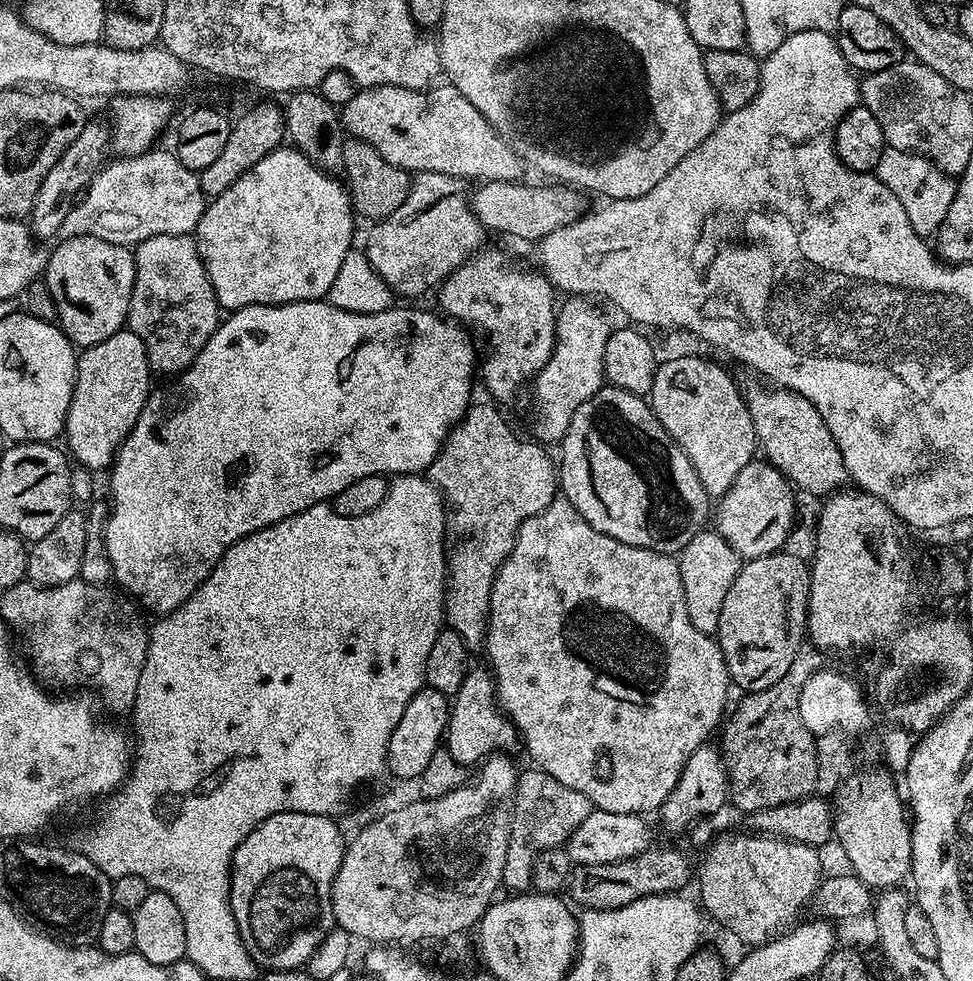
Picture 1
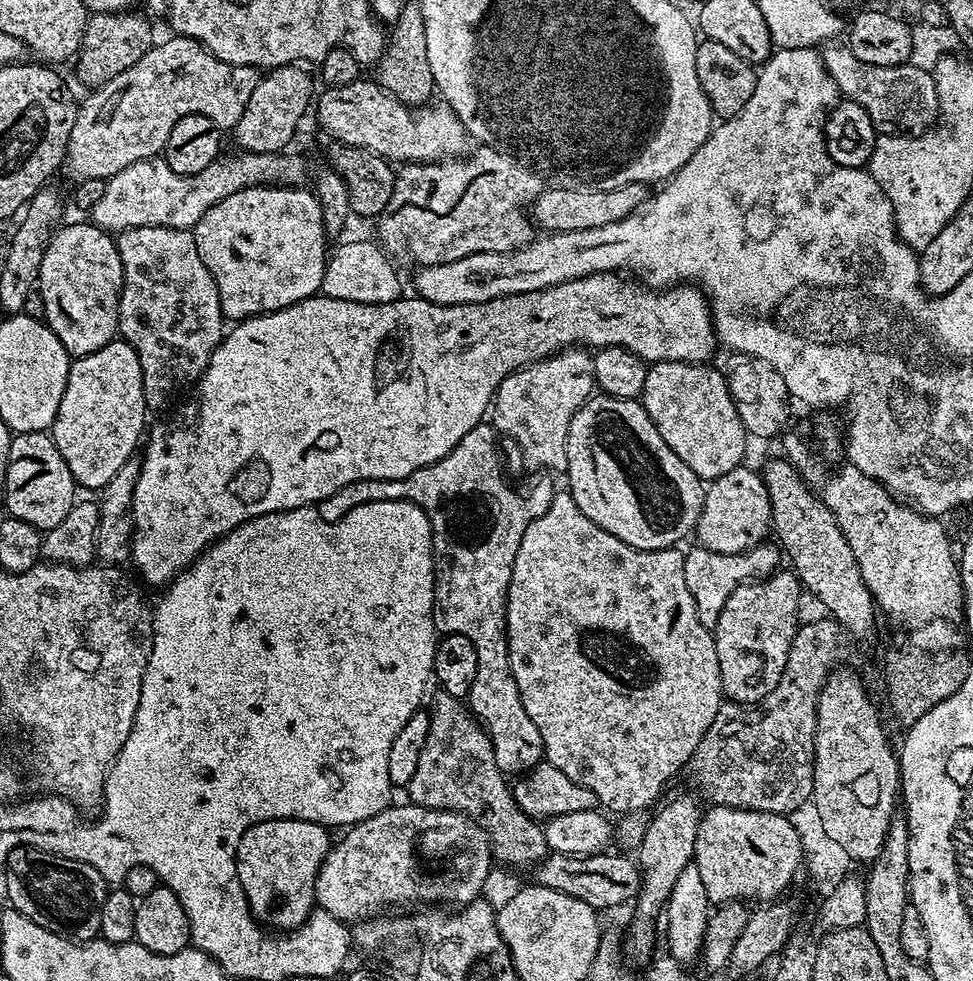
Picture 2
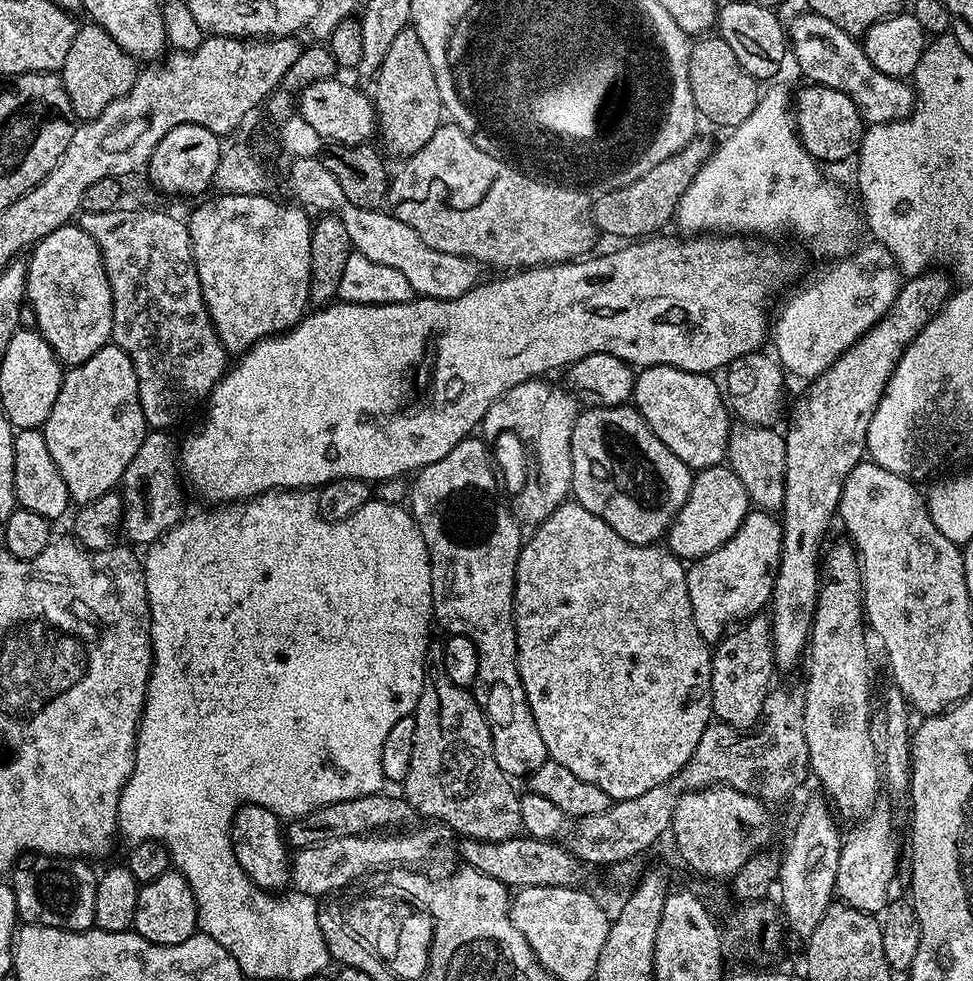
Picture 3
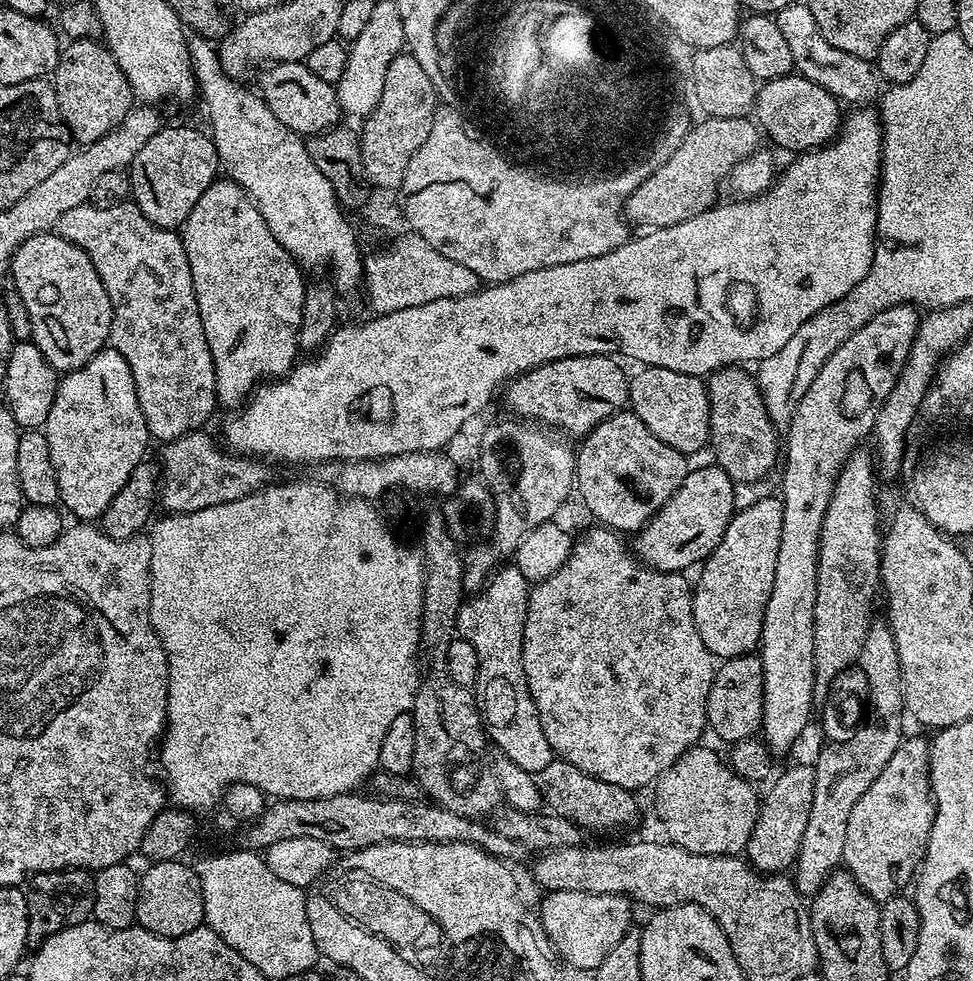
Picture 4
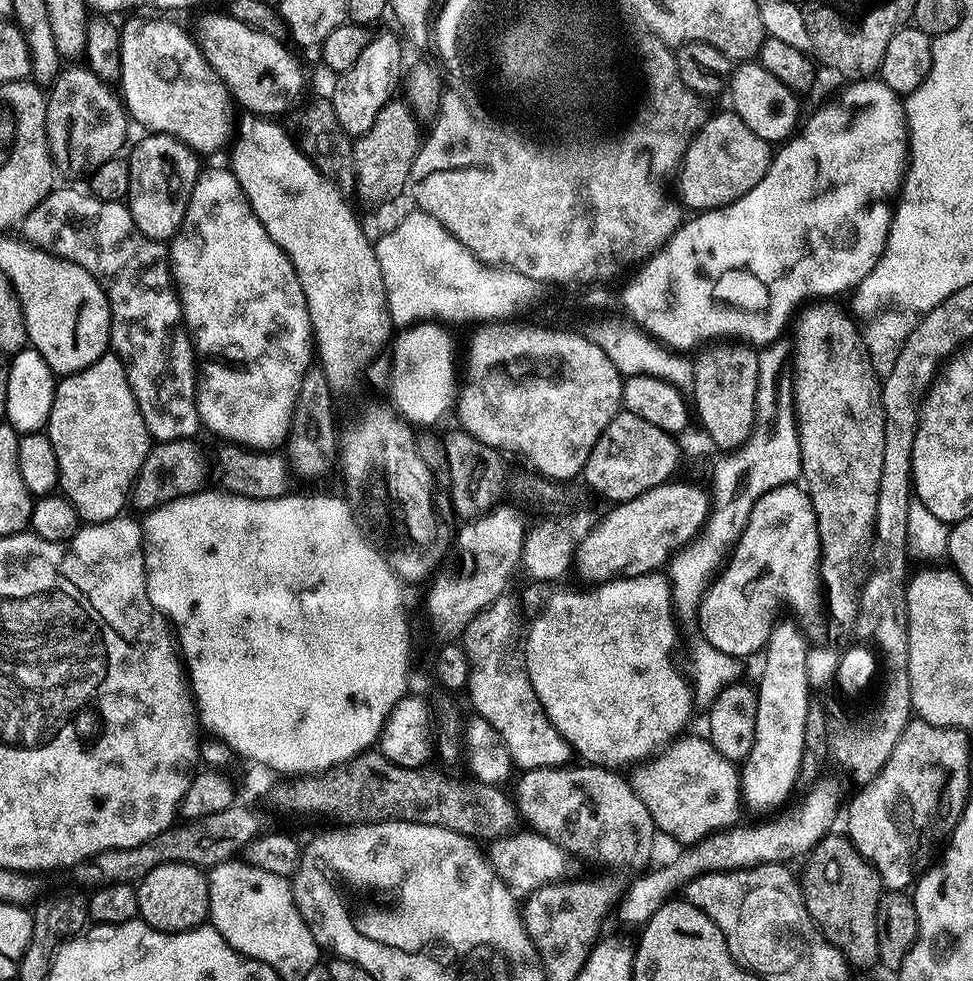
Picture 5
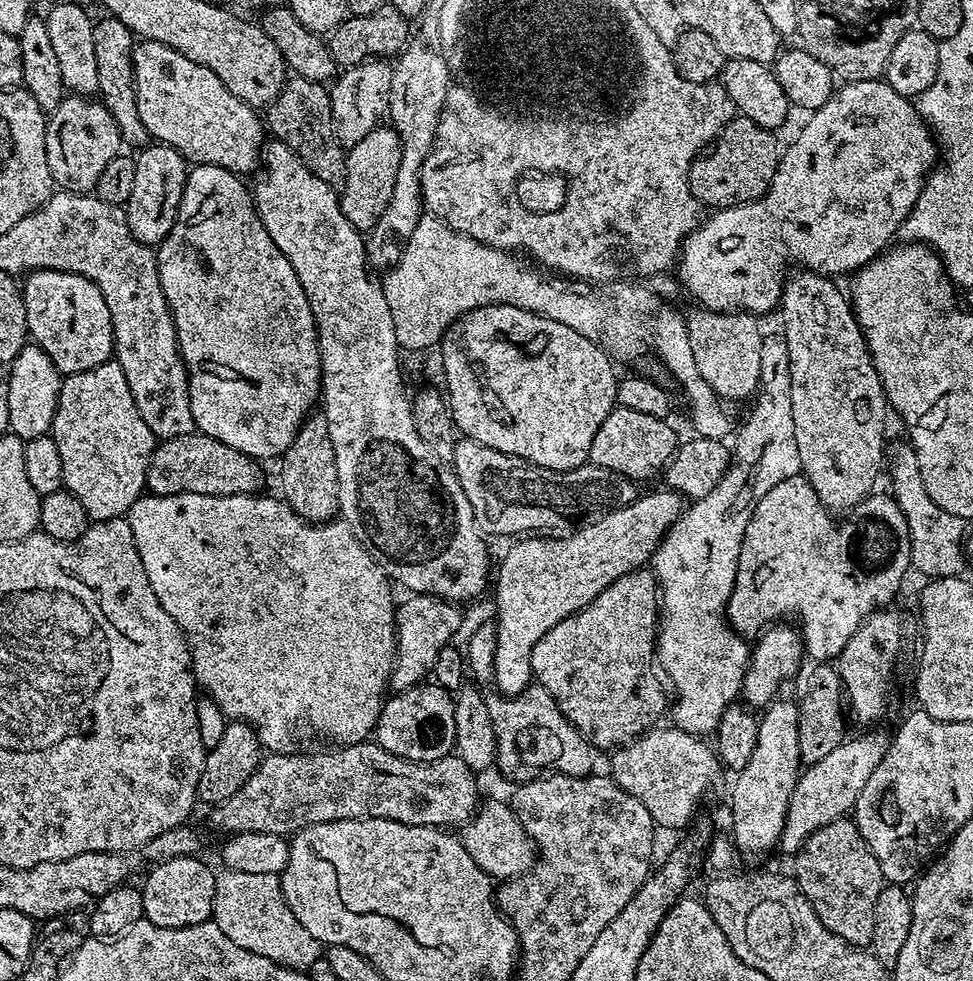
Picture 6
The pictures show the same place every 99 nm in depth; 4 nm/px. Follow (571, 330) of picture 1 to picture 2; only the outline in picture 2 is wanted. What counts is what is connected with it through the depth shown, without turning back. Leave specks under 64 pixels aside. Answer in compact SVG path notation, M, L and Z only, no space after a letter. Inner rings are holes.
M580 346L566 348L502 378L490 405L490 423L501 437L509 436L534 467L553 468L554 471L563 473L568 466L566 442L570 434L570 418L574 418L576 411L593 395L595 382L592 356Z

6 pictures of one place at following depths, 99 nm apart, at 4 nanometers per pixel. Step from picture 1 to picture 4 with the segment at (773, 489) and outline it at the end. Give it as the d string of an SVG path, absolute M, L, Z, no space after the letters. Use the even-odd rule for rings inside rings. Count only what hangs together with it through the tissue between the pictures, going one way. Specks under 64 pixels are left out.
M708 462L705 468L693 467L686 474L686 478L682 482L682 486L676 491L671 498L658 510L656 513L648 519L648 523L640 529L639 532L635 533L634 540L636 540L636 548L634 544L634 555L641 564L658 570L659 572L679 572L681 574L687 573L687 568L695 569L697 566L703 565L704 561L707 560L708 555L716 549L718 542L722 542L722 534L726 534L726 526L732 520L732 513L737 511L736 503L734 502L734 494L736 493L736 484L726 474L726 470L722 470L715 462Z

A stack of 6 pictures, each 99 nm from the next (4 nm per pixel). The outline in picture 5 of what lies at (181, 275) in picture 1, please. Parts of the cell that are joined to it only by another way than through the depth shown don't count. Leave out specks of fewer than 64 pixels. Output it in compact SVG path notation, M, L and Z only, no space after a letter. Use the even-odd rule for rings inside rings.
M60 187L30 210L22 225L22 236L29 244L82 266L102 286L112 315L114 351L124 363L130 390L134 390L148 435L156 442L192 440L195 432L202 428L196 405L198 353L184 323L184 311L172 276L169 245L163 240L146 238L146 234L134 226L127 203L102 202L87 190L79 192L76 188Z

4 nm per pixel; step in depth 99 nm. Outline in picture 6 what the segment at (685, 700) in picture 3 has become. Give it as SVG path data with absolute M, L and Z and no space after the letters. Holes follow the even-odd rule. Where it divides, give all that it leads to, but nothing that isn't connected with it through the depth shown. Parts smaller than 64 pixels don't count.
M642 567L637 572L619 576L613 584L606 586L606 590L602 590L602 594L598 594L598 598L594 598L594 602L590 602L582 610L570 614L570 618L558 622L558 626L554 626L549 632L542 634L542 638L534 646L534 650L532 651L532 675L535 683L539 687L545 688L550 694L550 698L558 706L560 713L587 738L593 749L600 750L600 748L608 748L607 750L615 750L629 744L637 736L641 736L645 730L653 727L659 721L656 719L663 712L665 715L666 700L664 704L664 692L660 689L659 682L656 681L657 673L655 671L653 671L654 673L651 672L651 668L654 668L654 657L656 654L656 629L658 627L659 612L660 589L656 583L656 574L647 567Z

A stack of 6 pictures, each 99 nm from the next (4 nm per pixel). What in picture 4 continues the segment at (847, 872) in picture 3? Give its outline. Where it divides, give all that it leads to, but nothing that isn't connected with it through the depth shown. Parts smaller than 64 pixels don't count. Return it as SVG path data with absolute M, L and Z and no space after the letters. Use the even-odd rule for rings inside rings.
M912 736L901 739L898 750L890 757L890 762L870 782L870 790L858 798L854 810L850 810L850 822L846 822L846 846L844 847L843 867L862 886L862 890L872 900L883 902L897 895L904 887L913 883L928 848L928 839L932 829L932 817L936 814L936 805L932 799L932 785L928 770L927 739Z

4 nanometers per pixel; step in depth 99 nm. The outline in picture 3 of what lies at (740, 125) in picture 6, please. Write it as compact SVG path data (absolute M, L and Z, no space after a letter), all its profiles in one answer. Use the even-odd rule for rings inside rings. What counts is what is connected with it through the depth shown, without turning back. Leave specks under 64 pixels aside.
M697 138L692 140L678 154L666 158L666 162L658 162L650 170L650 174L642 174L638 182L630 182L630 186L622 186L598 198L592 210L592 221L597 229L608 236L621 236L621 241L632 242L637 238L647 238L659 233L675 217L676 207L686 194L690 182L698 174L698 170L707 162L714 151L713 141Z

